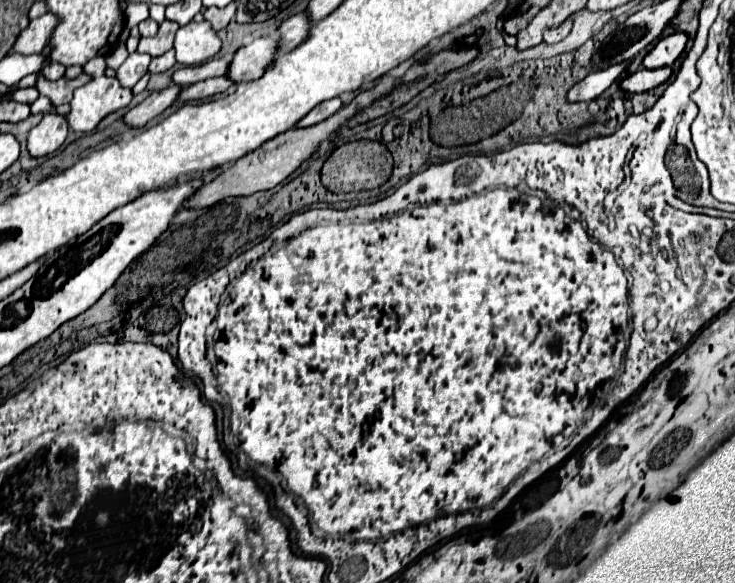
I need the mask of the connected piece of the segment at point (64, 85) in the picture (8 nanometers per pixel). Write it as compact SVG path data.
M40 72L37 81L49 81L49 83L47 83L47 85L45 85L45 95L51 100L51 102L54 106L54 109L56 109L61 104L70 103L70 101L72 99L71 93L73 93L73 91L75 91L75 89L77 89L77 87L81 87L81 85L85 85L85 83L89 83L89 81L91 81L91 79L93 79L93 77L91 77L91 75L87 75L87 73L83 73L83 75L79 75L79 77L77 77L77 79L65 79L65 77L63 77L63 78L59 79L59 81L50 81L50 80L47 80Z

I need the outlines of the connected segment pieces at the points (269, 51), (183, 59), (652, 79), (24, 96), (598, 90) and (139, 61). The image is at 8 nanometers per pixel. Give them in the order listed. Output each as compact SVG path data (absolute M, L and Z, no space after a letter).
M261 37L241 47L235 53L227 77L235 83L259 79L259 75L263 75L263 71L267 71L267 67L271 67L271 63L275 61L277 43L279 41L275 37Z
M207 21L181 27L175 37L175 51L177 51L177 63L179 65L201 65L203 61L217 55L221 49L221 39L213 31L213 27Z
M659 67L659 69L637 69L635 73L627 75L621 81L621 89L631 93L645 93L649 89L659 87L671 77L671 67Z
M27 87L27 89L15 89L11 93L13 101L21 101L21 103L33 103L39 97L39 91L35 87Z
M615 63L609 65L607 69L599 69L589 73L583 81L579 81L577 85L571 87L569 91L569 101L593 101L597 99L615 79L619 79L619 75L627 69L629 63Z
M137 51L131 53L131 55L127 57L127 61L117 69L117 79L119 79L121 87L131 89L131 87L147 73L149 61L151 61L149 55L141 55L141 53L137 53Z

